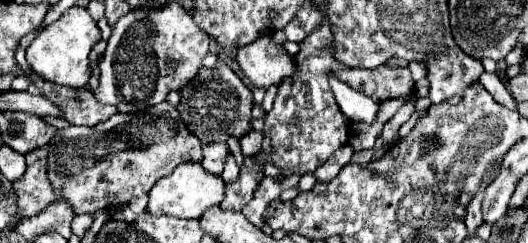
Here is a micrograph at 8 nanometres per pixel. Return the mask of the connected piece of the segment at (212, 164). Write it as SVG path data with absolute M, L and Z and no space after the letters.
M221 142L221 144L217 144L217 146L203 146L203 154L205 154L205 158L203 158L203 162L201 162L201 166L207 170L207 172L211 172L211 174L221 174L223 172L223 164L225 164L225 158L227 158L227 144L225 142Z

